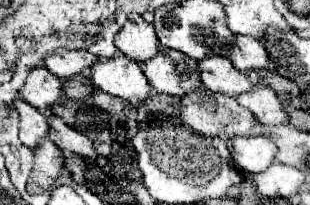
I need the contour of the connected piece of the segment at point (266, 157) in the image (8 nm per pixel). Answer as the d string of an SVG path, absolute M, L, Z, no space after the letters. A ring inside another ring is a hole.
M236 137L232 141L232 163L244 175L264 173L276 157L276 145L268 137Z

